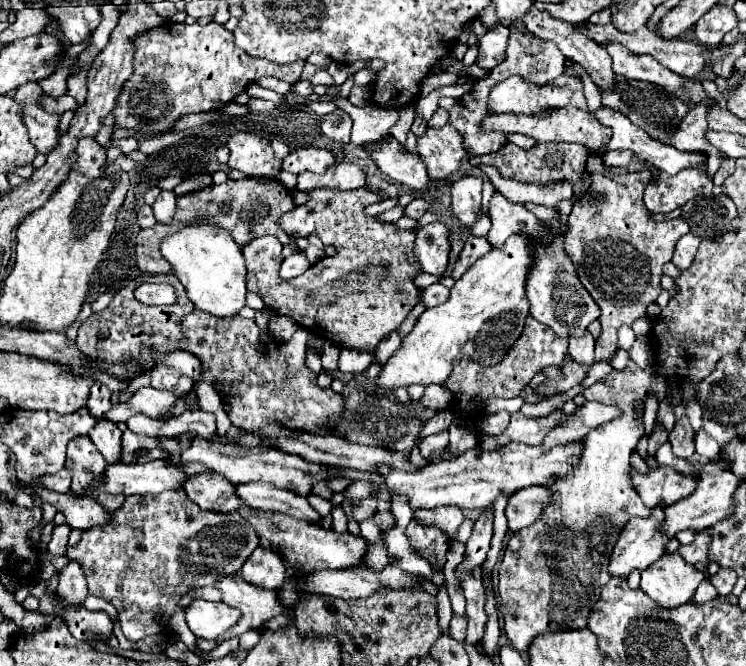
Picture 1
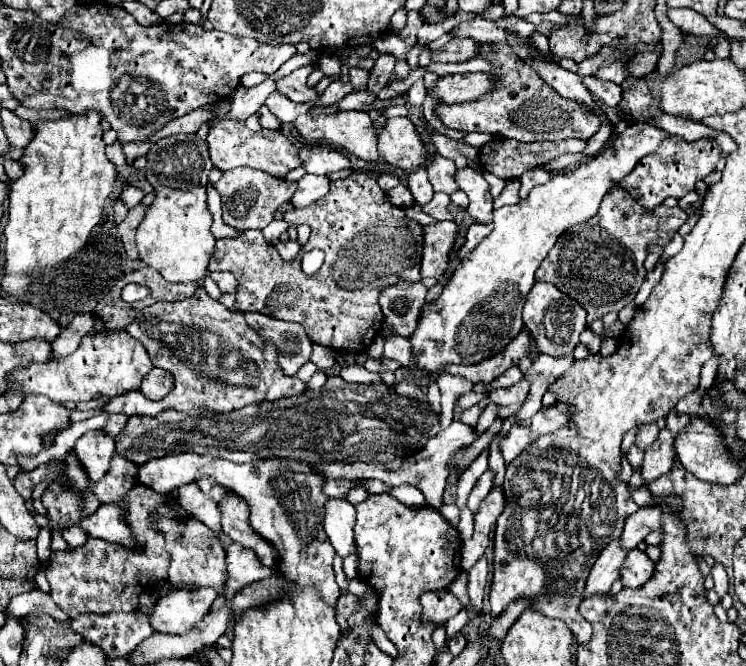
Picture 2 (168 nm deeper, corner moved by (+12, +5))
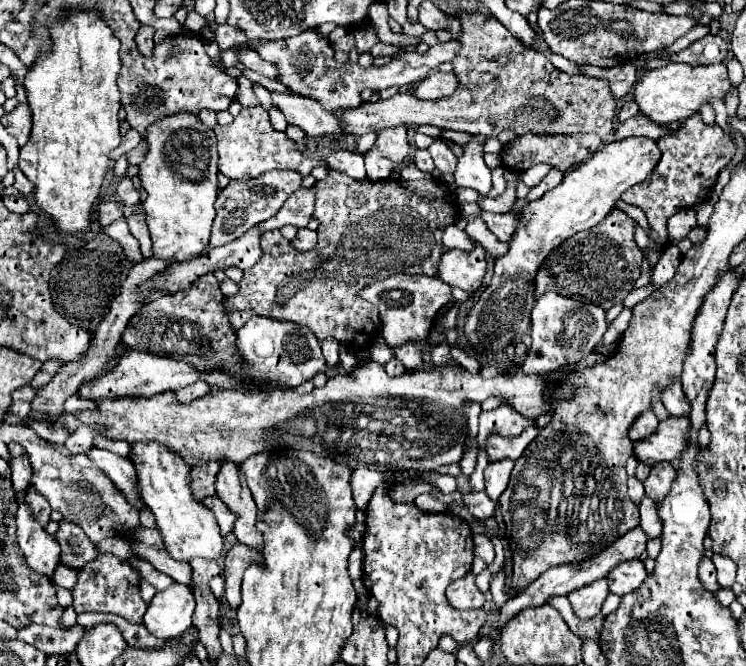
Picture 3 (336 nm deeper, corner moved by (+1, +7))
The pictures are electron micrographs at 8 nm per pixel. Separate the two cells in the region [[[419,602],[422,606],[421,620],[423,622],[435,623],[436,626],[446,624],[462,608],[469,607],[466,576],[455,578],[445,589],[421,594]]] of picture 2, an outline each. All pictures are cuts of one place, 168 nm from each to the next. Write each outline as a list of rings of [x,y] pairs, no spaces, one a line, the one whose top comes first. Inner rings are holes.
[[[466,576],[455,578],[454,581],[451,581],[445,589],[446,591],[449,591],[449,593],[452,593],[452,595],[462,603],[462,605],[469,607],[470,600],[468,596]]]
[[[446,589],[425,592],[419,596],[419,602],[422,606],[421,620],[436,626],[446,624],[465,607]]]

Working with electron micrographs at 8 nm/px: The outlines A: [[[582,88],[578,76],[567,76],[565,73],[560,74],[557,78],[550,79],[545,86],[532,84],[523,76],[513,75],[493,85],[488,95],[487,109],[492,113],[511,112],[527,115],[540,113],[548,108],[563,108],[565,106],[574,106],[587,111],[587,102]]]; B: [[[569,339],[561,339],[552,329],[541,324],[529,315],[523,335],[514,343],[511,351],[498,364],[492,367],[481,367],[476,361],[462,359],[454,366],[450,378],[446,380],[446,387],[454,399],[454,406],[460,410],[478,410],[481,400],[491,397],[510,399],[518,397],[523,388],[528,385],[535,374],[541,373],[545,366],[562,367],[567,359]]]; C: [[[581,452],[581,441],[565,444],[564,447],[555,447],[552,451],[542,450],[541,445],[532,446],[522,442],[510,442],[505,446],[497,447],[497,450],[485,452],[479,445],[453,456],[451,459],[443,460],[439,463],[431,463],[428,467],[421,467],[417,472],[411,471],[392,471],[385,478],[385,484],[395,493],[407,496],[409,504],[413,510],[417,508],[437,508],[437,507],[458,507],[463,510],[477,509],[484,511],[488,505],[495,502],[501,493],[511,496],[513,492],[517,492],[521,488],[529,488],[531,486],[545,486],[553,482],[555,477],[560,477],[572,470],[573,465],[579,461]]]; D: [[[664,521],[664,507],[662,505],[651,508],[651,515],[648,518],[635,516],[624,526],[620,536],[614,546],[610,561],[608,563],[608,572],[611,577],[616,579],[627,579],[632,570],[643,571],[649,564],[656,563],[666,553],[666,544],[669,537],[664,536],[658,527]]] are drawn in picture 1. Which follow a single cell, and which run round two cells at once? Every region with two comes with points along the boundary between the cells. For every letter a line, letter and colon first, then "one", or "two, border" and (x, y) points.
A: one
B: one
C: one
D: one

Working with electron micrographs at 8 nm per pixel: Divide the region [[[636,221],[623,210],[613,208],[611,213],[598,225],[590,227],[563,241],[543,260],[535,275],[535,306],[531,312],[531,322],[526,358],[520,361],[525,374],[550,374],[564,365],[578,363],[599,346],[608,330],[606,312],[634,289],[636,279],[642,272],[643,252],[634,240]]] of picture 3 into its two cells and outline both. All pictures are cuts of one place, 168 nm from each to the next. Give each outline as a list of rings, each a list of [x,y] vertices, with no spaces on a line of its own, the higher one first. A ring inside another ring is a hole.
[[[613,208],[611,213],[598,225],[590,227],[563,241],[562,245],[553,249],[543,260],[535,275],[535,298],[541,297],[546,292],[554,292],[563,297],[568,297],[580,303],[591,303],[602,307],[607,312],[610,307],[622,304],[622,300],[634,289],[636,279],[642,272],[643,252],[634,240],[636,221],[626,215],[623,210]]]
[[[546,292],[536,298],[531,312],[531,322],[526,358],[520,361],[525,374],[550,374],[564,365],[578,363],[599,346],[608,330],[606,312],[591,303],[580,303],[568,297]]]

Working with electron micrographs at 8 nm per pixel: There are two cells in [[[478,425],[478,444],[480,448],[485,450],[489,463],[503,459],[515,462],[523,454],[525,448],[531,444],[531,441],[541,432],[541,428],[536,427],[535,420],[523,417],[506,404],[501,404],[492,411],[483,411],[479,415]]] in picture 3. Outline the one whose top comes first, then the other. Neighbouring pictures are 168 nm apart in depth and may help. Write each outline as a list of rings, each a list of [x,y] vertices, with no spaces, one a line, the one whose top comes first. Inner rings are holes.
[[[501,404],[492,411],[488,410],[479,415],[478,444],[483,448],[490,434],[497,433],[502,437],[520,435],[526,427],[536,426],[535,420],[523,417],[510,405]]]
[[[530,426],[526,427],[520,435],[514,437],[502,437],[497,433],[493,433],[487,437],[482,449],[485,450],[489,463],[494,463],[494,461],[503,459],[515,462],[540,432],[540,427]]]

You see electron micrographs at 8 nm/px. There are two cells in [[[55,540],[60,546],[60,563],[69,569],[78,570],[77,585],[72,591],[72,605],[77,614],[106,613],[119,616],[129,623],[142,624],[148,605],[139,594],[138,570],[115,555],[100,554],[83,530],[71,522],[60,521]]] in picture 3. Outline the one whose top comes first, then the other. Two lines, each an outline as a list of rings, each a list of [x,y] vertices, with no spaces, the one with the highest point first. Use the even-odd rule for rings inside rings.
[[[62,520],[55,533],[55,540],[60,546],[60,563],[69,569],[81,570],[96,561],[100,552],[83,530],[73,523]]]
[[[99,554],[96,561],[78,570],[77,585],[72,591],[73,608],[77,614],[106,613],[119,616],[129,623],[142,624],[148,605],[139,594],[139,574],[129,562],[123,562],[112,554]]]

